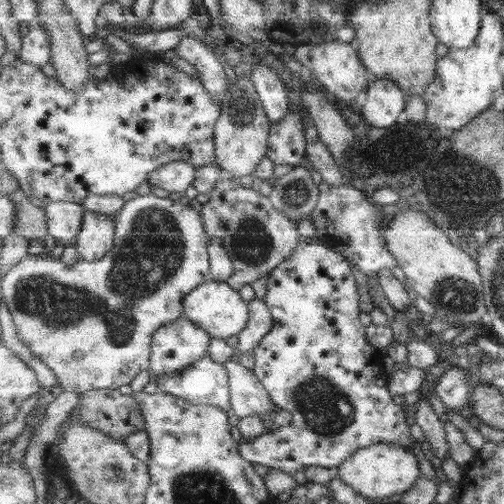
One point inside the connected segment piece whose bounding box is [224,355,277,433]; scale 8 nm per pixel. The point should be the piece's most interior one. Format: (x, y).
(249, 397)

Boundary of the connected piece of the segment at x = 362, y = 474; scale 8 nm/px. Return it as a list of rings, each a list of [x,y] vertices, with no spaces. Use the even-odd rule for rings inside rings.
[[[375,443],[370,447],[360,448],[334,472],[369,500],[382,498],[395,500],[407,490],[411,490],[415,482],[422,477],[421,462],[411,449],[405,445],[391,443]]]

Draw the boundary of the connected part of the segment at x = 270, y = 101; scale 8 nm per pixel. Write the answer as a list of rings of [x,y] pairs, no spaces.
[[[259,60],[253,67],[251,77],[271,124],[283,121],[289,113],[289,92],[283,78],[269,64]]]

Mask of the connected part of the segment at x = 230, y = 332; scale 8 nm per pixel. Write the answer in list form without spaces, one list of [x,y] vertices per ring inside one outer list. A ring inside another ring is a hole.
[[[210,281],[199,286],[191,292],[183,302],[183,314],[195,321],[199,327],[215,338],[226,339],[229,336],[239,335],[247,326],[250,308],[249,304],[241,298],[238,290],[232,288],[228,282]]]

